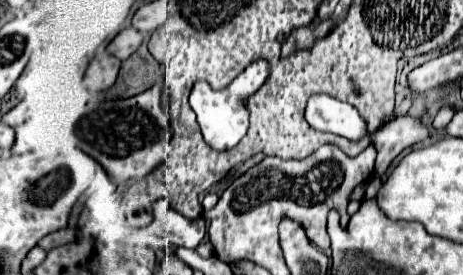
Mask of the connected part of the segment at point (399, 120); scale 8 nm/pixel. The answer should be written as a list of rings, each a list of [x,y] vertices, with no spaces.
[[[396,117],[390,123],[386,123],[382,129],[372,133],[372,141],[378,149],[378,161],[376,161],[376,171],[384,173],[392,159],[400,155],[406,147],[424,143],[430,139],[430,129],[422,123],[420,117]]]

